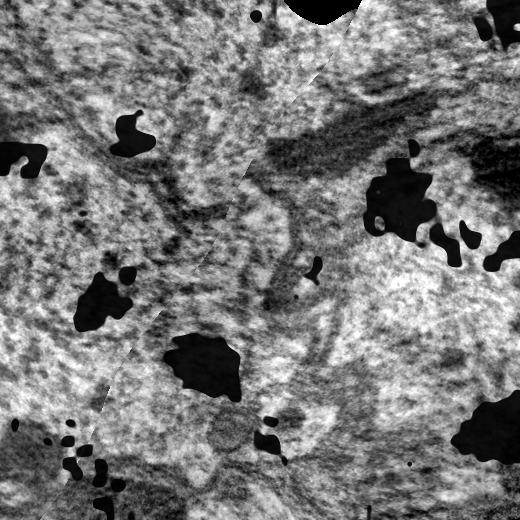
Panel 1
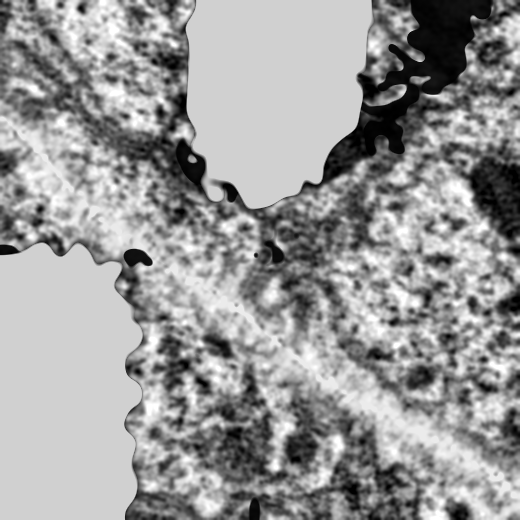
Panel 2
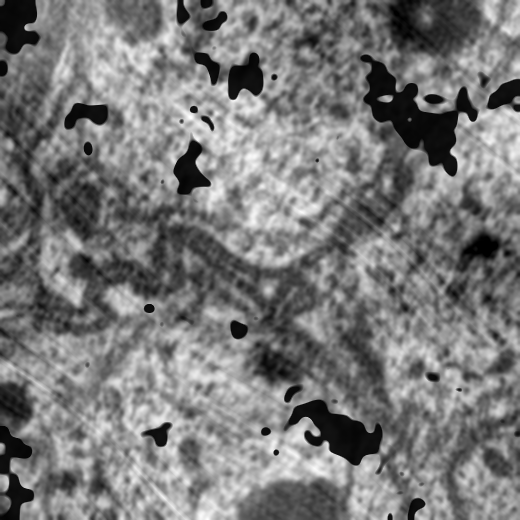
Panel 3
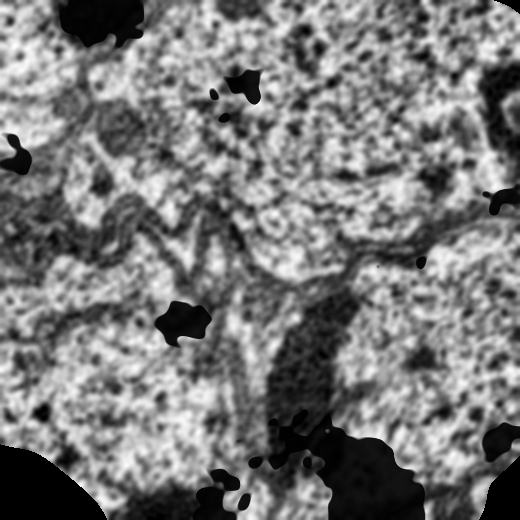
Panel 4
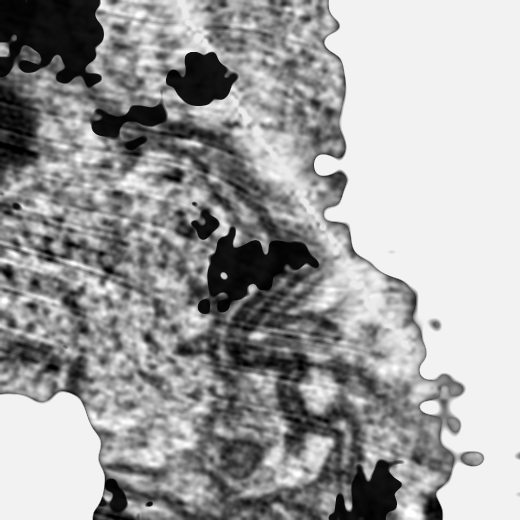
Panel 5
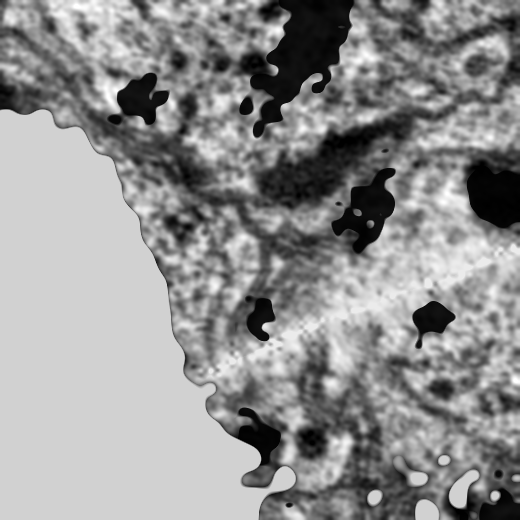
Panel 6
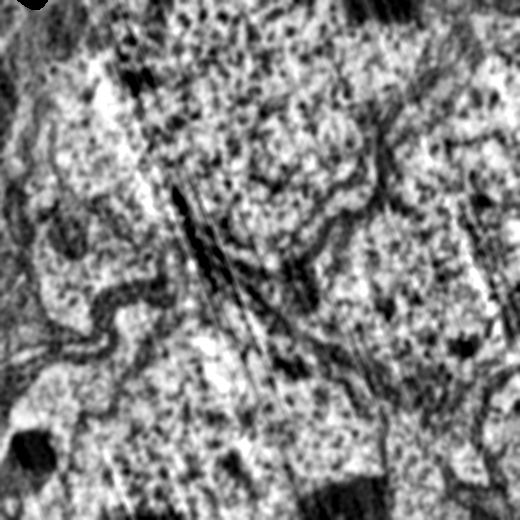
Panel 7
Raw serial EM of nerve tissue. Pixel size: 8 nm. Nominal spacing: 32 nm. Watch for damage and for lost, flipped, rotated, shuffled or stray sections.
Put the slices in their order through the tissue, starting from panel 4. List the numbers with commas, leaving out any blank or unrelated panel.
4, 1, 2, 6, 3, 5, 7

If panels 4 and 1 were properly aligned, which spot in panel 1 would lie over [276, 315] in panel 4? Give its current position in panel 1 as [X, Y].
[321, 199]

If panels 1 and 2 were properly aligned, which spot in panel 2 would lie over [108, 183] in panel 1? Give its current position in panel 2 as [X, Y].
[111, 161]

